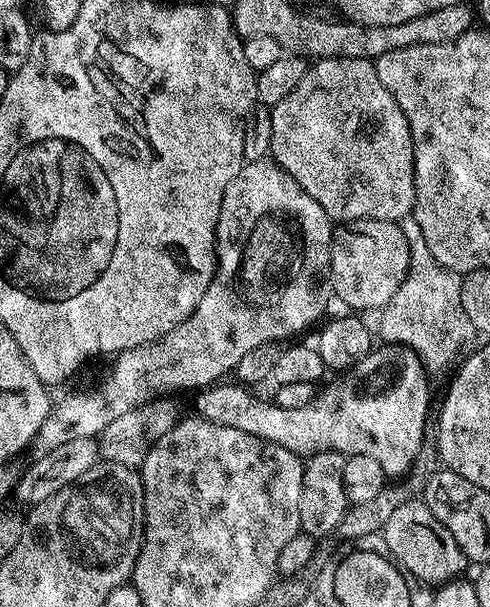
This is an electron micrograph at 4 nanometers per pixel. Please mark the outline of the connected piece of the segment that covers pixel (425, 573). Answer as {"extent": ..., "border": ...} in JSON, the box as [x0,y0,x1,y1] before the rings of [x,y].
{"extent":[382,501,466,585],"border":[[[409,501],[398,505],[394,513],[390,513],[390,521],[386,521],[382,538],[388,548],[387,554],[399,566],[405,567],[411,573],[413,580],[421,579],[424,583],[439,585],[450,581],[461,574],[466,567],[462,549],[458,549],[458,541],[450,537],[450,529],[430,513],[430,509],[422,501]]]}

